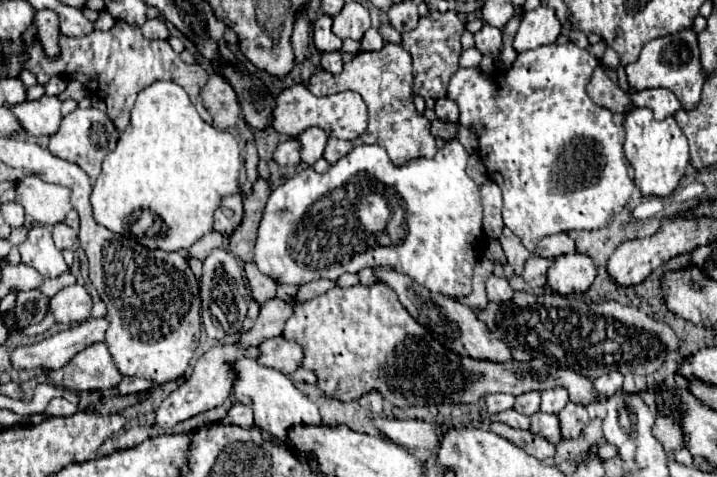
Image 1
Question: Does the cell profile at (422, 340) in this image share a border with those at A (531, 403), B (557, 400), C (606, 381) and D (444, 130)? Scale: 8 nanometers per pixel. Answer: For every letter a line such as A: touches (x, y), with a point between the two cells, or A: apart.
A: touches (529, 391)
B: touches (559, 386)
C: touches (594, 390)
D: apart

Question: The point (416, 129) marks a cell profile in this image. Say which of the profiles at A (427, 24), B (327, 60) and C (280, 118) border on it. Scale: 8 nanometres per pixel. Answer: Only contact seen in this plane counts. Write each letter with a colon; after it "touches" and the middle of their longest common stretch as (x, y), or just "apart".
A: touches (411, 67)
B: touches (332, 72)
C: touches (339, 92)

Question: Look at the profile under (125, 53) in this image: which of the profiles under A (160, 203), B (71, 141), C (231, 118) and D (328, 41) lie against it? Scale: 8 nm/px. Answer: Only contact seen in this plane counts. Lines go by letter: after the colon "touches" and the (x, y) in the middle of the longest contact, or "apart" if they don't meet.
A: touches (176, 84)
B: touches (111, 121)
C: touches (202, 101)
D: apart

